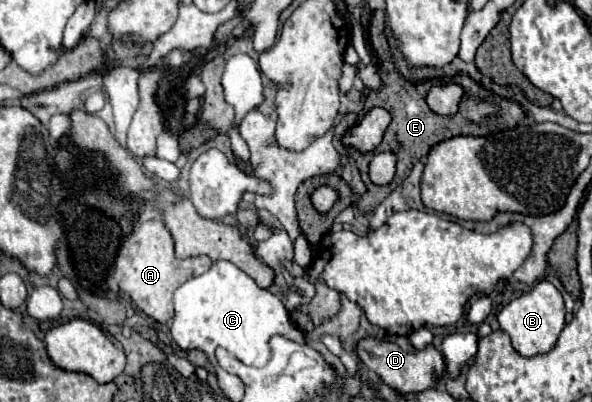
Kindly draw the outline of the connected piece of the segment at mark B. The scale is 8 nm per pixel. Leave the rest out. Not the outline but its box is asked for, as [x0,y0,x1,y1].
[498,280,566,356]

